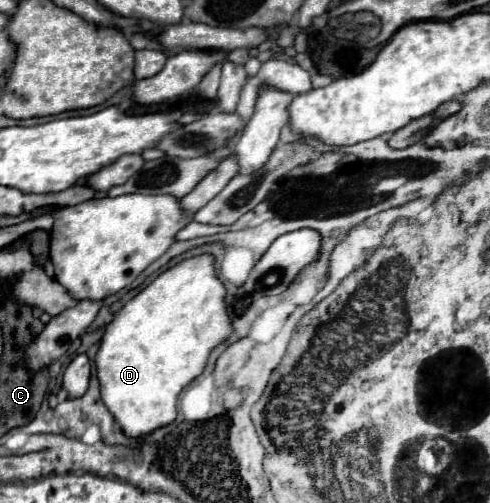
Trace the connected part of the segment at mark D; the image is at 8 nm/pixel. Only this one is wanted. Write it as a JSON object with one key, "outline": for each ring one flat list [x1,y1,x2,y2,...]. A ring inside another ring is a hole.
{"outline":[[203,253,183,259,163,271,113,315,113,321,105,327,105,335,95,355,95,365,101,383,101,399,125,435,141,437,175,421,181,389,203,373,209,353,233,333,225,293,225,285,215,275,215,257,211,253]]}

